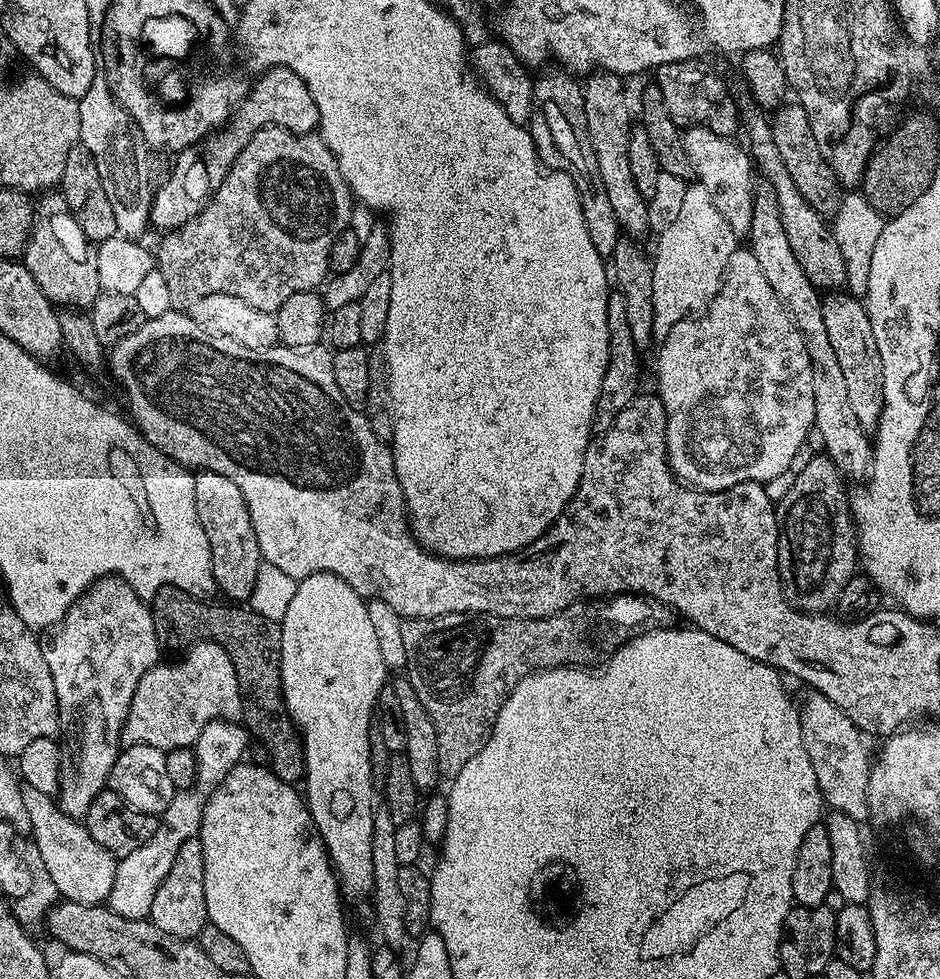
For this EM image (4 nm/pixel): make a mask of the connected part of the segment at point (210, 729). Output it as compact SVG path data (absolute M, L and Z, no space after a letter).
M215 720L206 724L206 730L198 734L194 745L196 754L196 778L194 786L177 790L174 798L170 798L170 806L159 817L154 838L138 850L119 857L114 874L114 886L106 901L107 908L122 918L143 920L151 917L154 906L154 894L158 894L158 886L170 874L170 866L174 866L174 858L178 858L178 850L182 842L190 842L200 835L202 814L204 813L205 794L213 788L219 788L220 783L230 774L233 766L245 759L244 751L248 748L250 733L243 723L230 720Z

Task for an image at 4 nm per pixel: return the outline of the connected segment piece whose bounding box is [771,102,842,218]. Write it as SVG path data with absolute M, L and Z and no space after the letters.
M786 102L775 109L771 121L774 146L777 147L779 157L785 163L795 188L817 213L826 218L835 215L842 199L842 190L829 163L822 157L805 108L799 102Z

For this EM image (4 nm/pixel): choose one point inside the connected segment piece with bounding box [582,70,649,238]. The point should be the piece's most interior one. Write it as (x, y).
(609, 124)

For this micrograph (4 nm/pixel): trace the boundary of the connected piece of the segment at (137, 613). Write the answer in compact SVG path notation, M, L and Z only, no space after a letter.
M105 576L82 593L49 636L52 637L48 641L45 639L42 644L44 661L46 666L50 666L50 678L54 678L60 715L59 735L64 736L60 753L58 803L67 816L83 818L98 794L109 787L114 762L122 751L124 723L134 698L134 690L138 690L138 682L142 682L144 675L161 663L162 649L158 634L154 634L151 607L145 597L137 594L119 576Z

